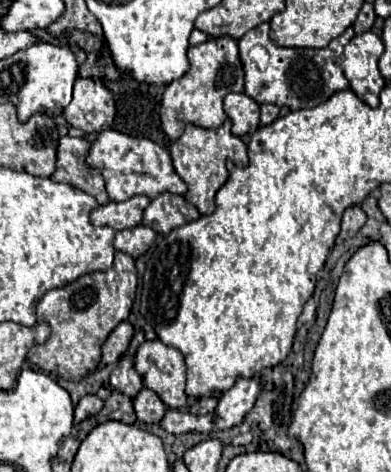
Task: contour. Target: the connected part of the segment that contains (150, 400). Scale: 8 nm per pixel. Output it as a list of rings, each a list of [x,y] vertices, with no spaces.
[[[144,386],[134,396],[134,410],[136,410],[136,416],[138,416],[140,422],[152,424],[152,422],[162,420],[164,412],[166,412],[166,406],[164,406],[164,402],[158,398],[158,394],[154,390]]]

